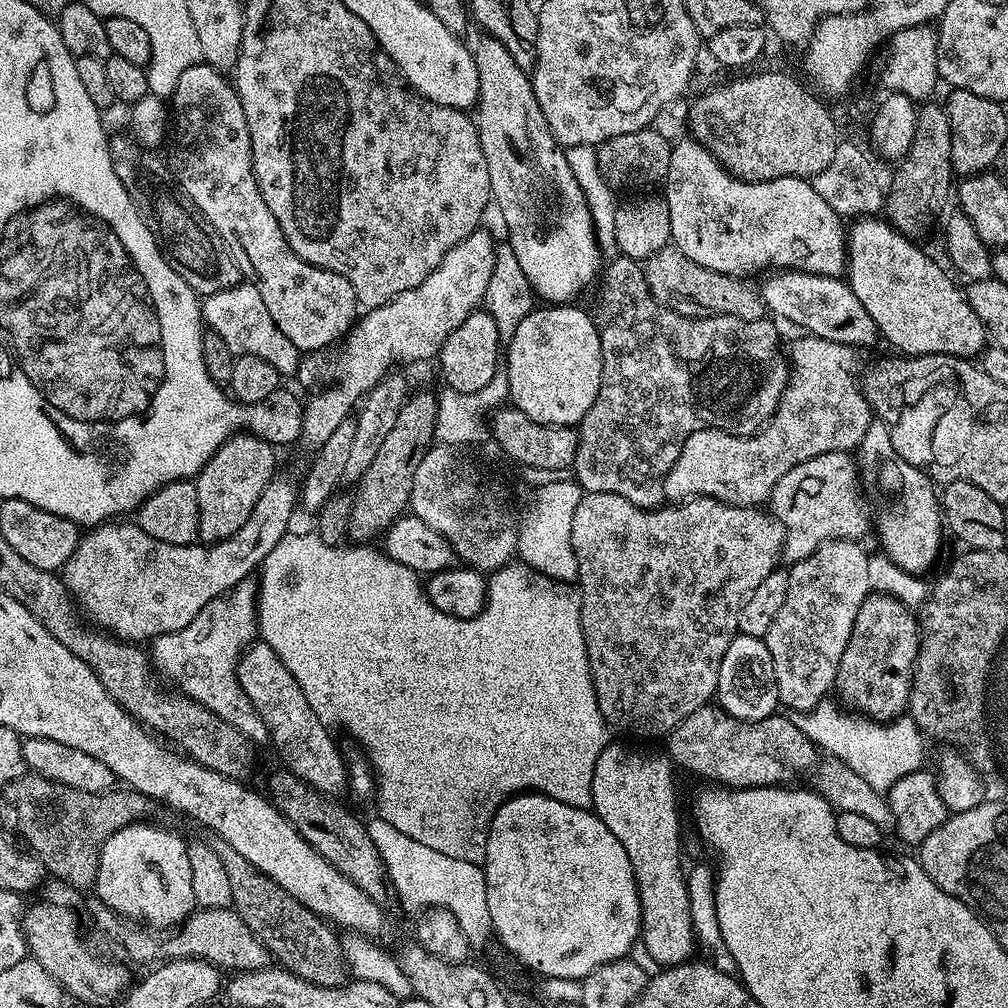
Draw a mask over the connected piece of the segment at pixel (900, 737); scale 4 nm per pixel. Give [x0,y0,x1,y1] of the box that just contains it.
[790,699,926,793]

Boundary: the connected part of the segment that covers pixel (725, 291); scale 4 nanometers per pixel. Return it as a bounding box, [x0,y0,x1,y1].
[643,246,766,320]

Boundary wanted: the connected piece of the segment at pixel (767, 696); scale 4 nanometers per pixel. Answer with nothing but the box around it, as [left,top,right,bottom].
[715,634,780,720]

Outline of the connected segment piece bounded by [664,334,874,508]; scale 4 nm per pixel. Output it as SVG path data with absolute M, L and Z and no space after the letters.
M804 334L801 337L792 344L788 389L782 394L780 407L768 423L750 436L731 436L717 428L703 428L690 434L682 446L682 454L678 454L678 462L674 462L666 476L664 494L669 501L683 502L695 496L709 496L743 508L760 506L771 497L774 486L778 486L782 477L794 470L794 466L827 452L851 453L859 449L866 430L874 422L874 413L864 396L861 381L852 373L856 368L857 349L851 344L830 342L817 336Z

